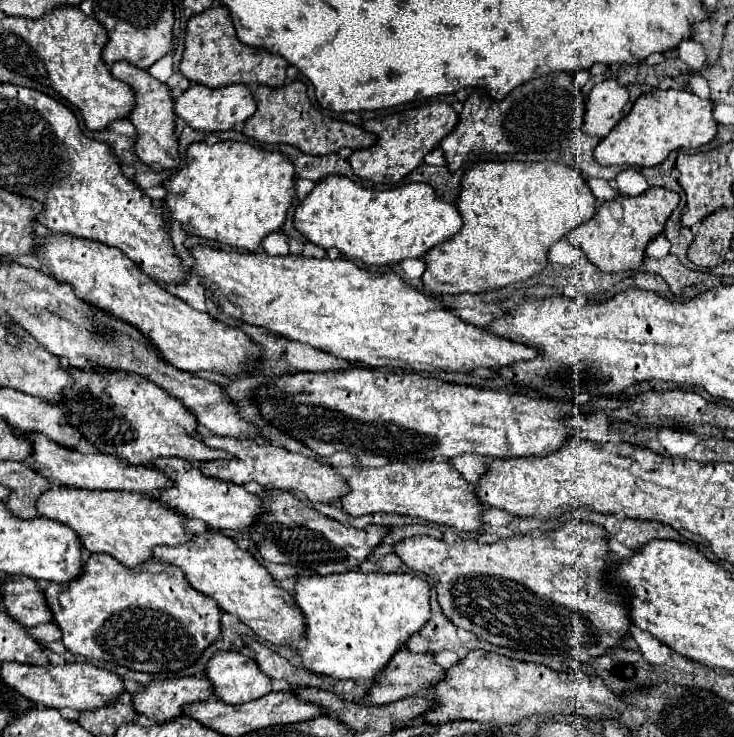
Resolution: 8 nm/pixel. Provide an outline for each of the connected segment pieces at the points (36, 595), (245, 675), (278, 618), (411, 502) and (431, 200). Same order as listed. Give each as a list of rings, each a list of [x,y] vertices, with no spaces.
[[[28,576],[8,578],[8,582],[2,586],[2,600],[6,612],[26,628],[52,620],[44,590]]]
[[[218,652],[208,662],[208,680],[228,704],[262,698],[272,688],[272,680],[258,668],[256,660],[242,652]]]
[[[210,530],[196,534],[190,542],[174,548],[156,546],[154,560],[178,566],[194,590],[214,598],[224,612],[238,616],[240,622],[252,628],[262,640],[274,646],[290,646],[292,642],[304,640],[304,616],[300,616],[300,608],[292,602],[292,594],[278,588],[272,574],[248,550],[238,548],[238,544],[222,532]]]
[[[402,462],[380,468],[360,468],[356,476],[348,478],[348,486],[350,492],[340,500],[340,504],[350,516],[392,512],[416,516],[464,532],[476,532],[484,526],[484,504],[476,496],[476,484],[466,482],[450,462],[424,462],[414,468]]]
[[[328,176],[316,184],[312,194],[294,212],[294,226],[308,242],[322,248],[338,248],[346,258],[358,258],[370,266],[390,266],[406,258],[422,258],[428,250],[450,240],[462,228],[462,216],[456,206],[442,202],[428,184],[404,184],[392,190],[368,190],[344,176]]]

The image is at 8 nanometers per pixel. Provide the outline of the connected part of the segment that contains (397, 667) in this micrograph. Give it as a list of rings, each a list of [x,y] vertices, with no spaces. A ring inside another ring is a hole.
[[[400,648],[388,662],[388,666],[382,670],[382,674],[376,678],[376,684],[368,692],[368,700],[372,704],[392,704],[396,700],[416,696],[418,692],[428,692],[444,678],[444,674],[446,670],[434,662],[434,656],[430,652],[414,654],[408,648]]]

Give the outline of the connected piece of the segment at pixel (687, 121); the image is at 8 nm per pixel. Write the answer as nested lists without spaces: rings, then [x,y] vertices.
[[[652,90],[648,94],[642,94],[636,100],[636,106],[610,130],[606,138],[600,140],[600,144],[594,150],[594,160],[600,166],[658,166],[664,162],[664,158],[678,150],[678,148],[700,148],[714,140],[716,136],[716,122],[712,118],[712,100],[702,100],[696,94],[688,90]]]

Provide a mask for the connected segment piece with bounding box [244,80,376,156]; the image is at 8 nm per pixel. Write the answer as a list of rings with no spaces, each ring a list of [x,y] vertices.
[[[296,80],[290,84],[284,84],[280,88],[268,88],[268,86],[256,86],[254,90],[256,98],[256,112],[252,118],[246,120],[244,134],[248,138],[254,138],[262,144],[292,144],[300,148],[306,154],[334,154],[340,148],[370,148],[376,142],[376,136],[350,124],[350,122],[340,122],[332,118],[324,118],[324,114],[312,106],[306,94],[306,86]]]

